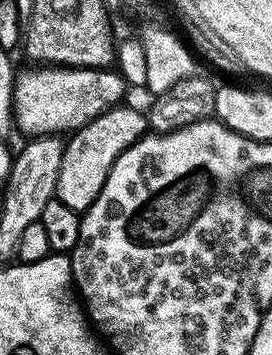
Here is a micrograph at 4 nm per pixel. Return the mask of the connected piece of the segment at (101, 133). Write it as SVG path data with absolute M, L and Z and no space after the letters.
M127 108L110 109L108 113L86 125L84 129L78 130L70 138L71 142L69 140L66 142L57 200L65 203L65 207L77 211L80 215L88 213L93 207L93 203L97 203L117 159L121 159L121 155L125 155L125 151L129 151L138 141L142 141L144 137L148 136L148 114L146 112L138 113L135 109Z

